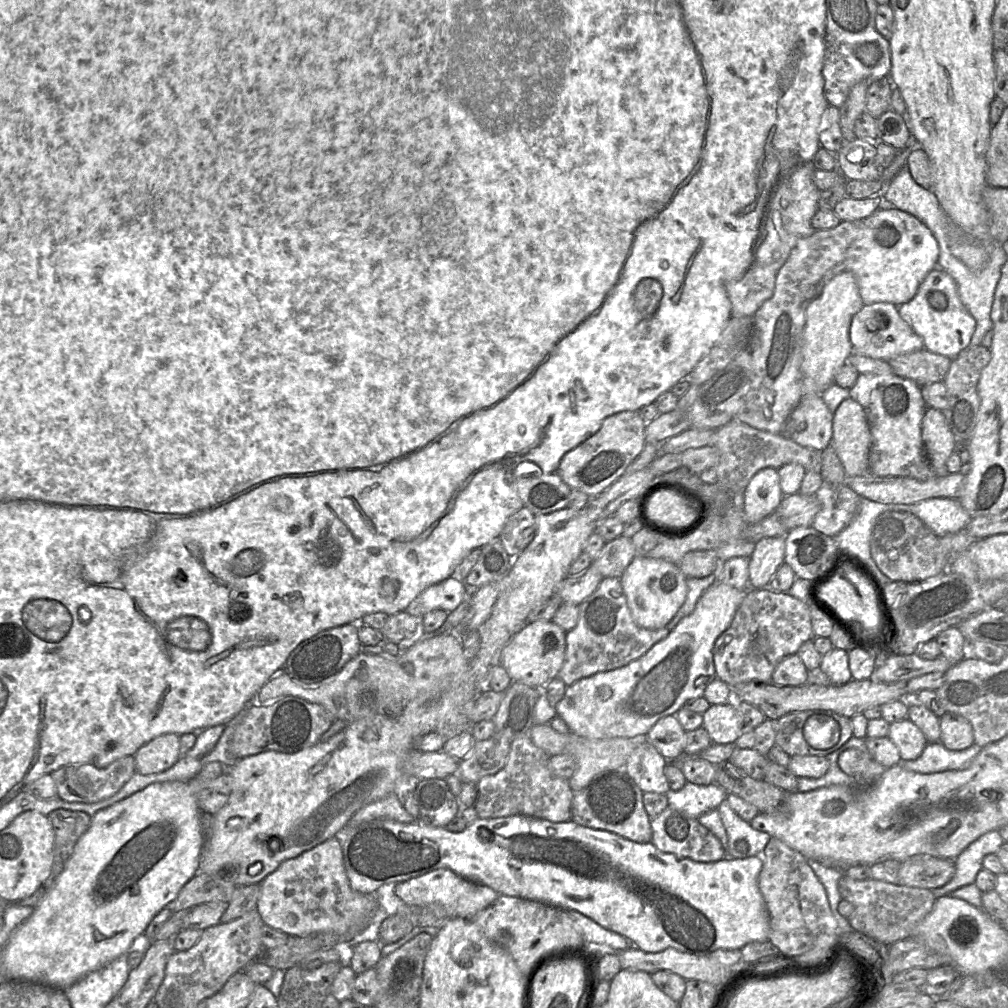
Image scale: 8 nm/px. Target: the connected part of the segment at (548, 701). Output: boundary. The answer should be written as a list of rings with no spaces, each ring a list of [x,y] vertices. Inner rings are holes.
[[[603,578],[596,590],[579,606],[576,626],[566,632],[566,651],[558,677],[536,687],[537,699],[533,723],[549,724],[557,715],[556,705],[564,697],[567,686],[576,681],[623,667],[643,656],[653,645],[665,639],[669,629],[645,629],[638,626],[631,615],[619,578]]]

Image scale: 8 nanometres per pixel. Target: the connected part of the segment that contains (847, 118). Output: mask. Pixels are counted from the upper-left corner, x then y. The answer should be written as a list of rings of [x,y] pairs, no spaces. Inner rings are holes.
[[[859,82],[854,85],[848,94],[845,103],[839,107],[844,142],[849,142],[856,138],[854,126],[859,116],[866,111],[868,87],[868,82]]]

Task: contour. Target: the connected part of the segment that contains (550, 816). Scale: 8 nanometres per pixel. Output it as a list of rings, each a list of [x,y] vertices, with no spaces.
[[[529,733],[515,737],[503,768],[495,774],[483,777],[475,784],[477,800],[473,806],[478,816],[500,818],[525,815],[552,822],[570,820],[574,792],[569,785],[569,779],[557,777],[551,772],[550,757],[532,742]]]

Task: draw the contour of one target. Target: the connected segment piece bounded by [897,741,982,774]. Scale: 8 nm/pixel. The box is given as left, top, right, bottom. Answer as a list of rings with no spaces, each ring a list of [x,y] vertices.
[[[940,741],[930,742],[917,759],[901,759],[897,765],[922,774],[959,770],[967,767],[981,750],[982,747],[975,743],[965,750],[953,751],[945,748]]]

